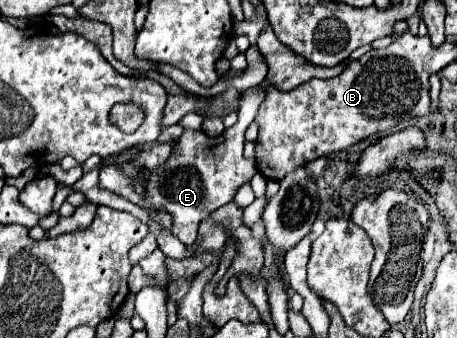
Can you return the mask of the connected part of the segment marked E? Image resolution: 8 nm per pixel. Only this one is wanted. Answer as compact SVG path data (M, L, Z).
M262 85L250 89L238 109L236 125L224 129L222 135L210 137L204 131L186 129L178 137L178 147L166 165L146 173L146 191L148 199L142 201L144 207L162 207L174 215L174 235L184 243L192 245L198 237L198 225L202 219L210 217L218 207L232 201L236 187L248 183L256 173L256 163L242 155L244 149L244 131L254 121L260 103L264 101Z

